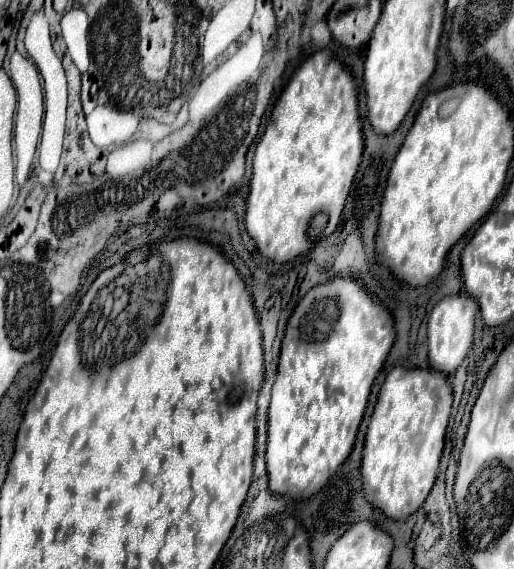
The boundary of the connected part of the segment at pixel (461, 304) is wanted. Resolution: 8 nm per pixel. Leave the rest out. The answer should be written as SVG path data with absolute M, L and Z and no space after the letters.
M457 294L457 296L445 296L441 302L435 304L429 324L427 324L427 338L429 338L429 364L437 372L453 374L455 368L463 362L467 356L471 342L473 342L473 326L475 326L475 314L479 312L477 302L469 294Z

